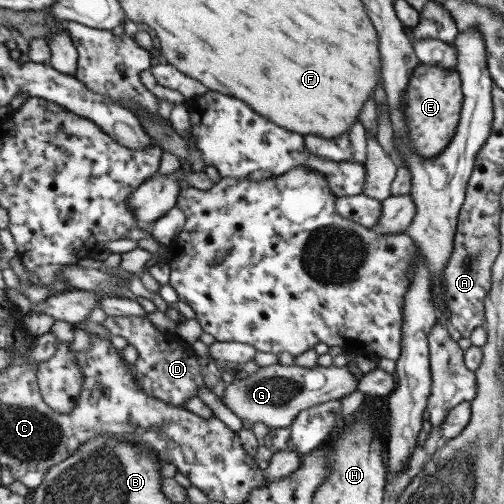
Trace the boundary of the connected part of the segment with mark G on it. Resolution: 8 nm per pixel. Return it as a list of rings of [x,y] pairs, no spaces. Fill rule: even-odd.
[[[277,363],[260,367],[251,375],[239,374],[234,381],[227,383],[223,402],[248,426],[262,422],[270,428],[287,428],[295,423],[300,412],[306,408],[358,392],[357,384],[357,376],[351,373],[347,365],[321,367],[316,364],[306,368]]]

